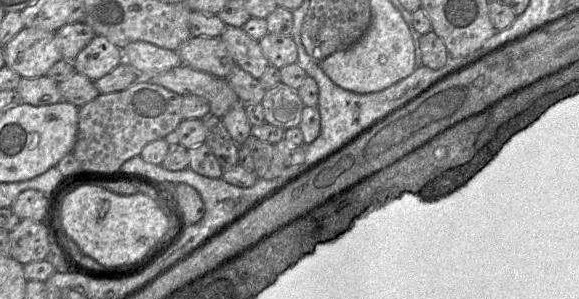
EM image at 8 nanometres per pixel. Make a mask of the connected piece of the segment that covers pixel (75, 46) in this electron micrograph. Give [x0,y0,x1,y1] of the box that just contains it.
[55,22,95,61]

